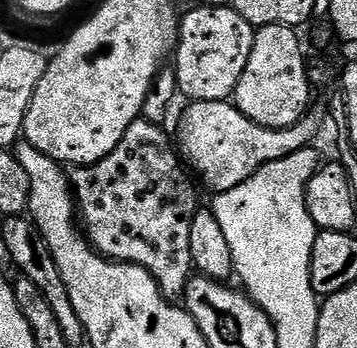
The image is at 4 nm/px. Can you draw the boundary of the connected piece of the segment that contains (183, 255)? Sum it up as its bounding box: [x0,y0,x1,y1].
[69,118,200,302]

